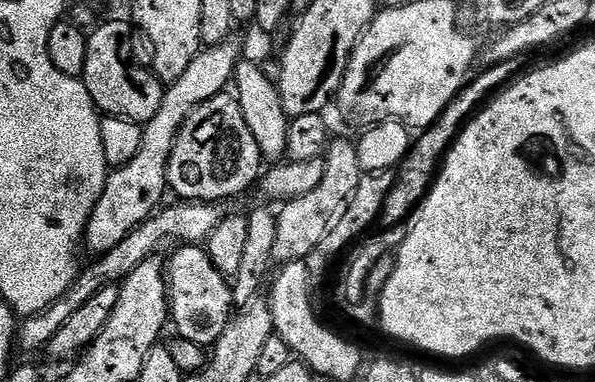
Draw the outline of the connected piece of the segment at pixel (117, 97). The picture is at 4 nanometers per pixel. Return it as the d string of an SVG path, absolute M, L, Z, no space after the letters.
M107 21L104 25L96 24L90 30L81 80L100 114L145 123L157 115L165 85L150 68L142 69L131 62L132 26L128 25L123 21Z

